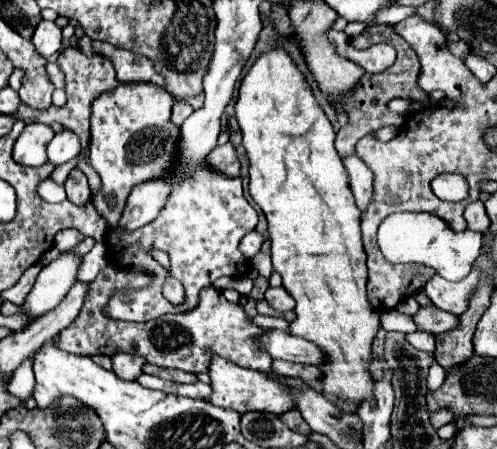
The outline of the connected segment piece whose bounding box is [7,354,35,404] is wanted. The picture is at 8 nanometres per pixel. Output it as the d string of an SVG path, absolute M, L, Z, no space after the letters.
M33 354L17 368L15 376L7 384L7 392L17 396L21 400L21 404L25 404L33 396L35 378L33 378L33 370L31 370L31 358L33 358Z

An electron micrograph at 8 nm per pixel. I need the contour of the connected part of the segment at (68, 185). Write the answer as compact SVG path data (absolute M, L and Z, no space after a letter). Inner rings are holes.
M71 170L67 182L65 182L65 192L67 192L67 200L71 200L73 204L85 204L87 200L91 200L91 190L87 184L87 178L81 170Z

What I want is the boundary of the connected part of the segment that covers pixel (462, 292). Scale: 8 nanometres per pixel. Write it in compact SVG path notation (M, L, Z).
M471 270L469 276L463 278L461 282L447 282L441 276L433 276L425 284L425 290L427 290L427 296L431 298L431 302L437 308L453 312L453 314L459 316L459 314L465 312L467 296L475 290L477 282L479 282L479 272Z

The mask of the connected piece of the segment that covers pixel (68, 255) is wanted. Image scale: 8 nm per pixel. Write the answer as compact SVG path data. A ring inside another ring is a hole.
M63 252L59 258L41 268L31 292L25 296L19 312L27 320L37 320L39 316L57 308L77 282L77 272L81 268L83 258L75 252Z

